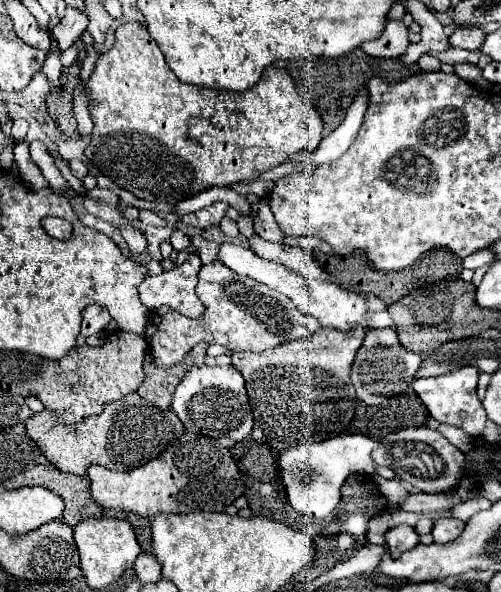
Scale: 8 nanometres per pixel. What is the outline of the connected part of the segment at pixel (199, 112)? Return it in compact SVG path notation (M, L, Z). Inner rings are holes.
M128 21L116 29L114 45L96 61L88 93L94 131L84 155L118 187L146 201L176 205L210 187L228 187L256 179L296 153L314 153L322 141L322 117L314 105L300 97L288 71L266 67L260 81L244 93L188 85L172 73L158 43L150 37L146 25L138 21Z

